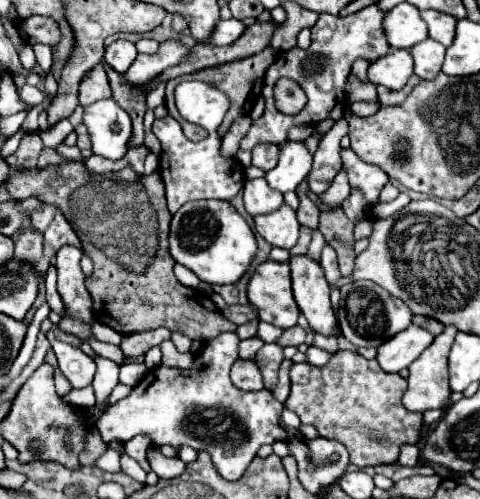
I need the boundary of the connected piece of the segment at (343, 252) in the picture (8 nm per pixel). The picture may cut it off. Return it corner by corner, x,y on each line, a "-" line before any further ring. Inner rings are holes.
344,210
320,214
320,228
326,240
338,240
338,264
342,276
350,276
354,270
354,224
346,218

